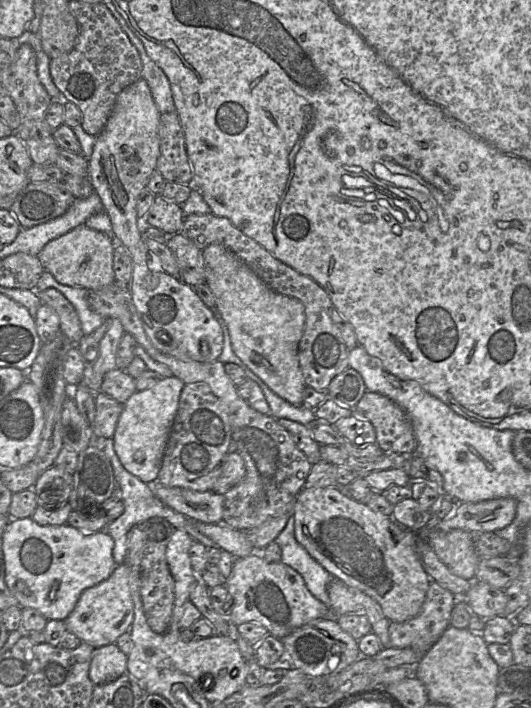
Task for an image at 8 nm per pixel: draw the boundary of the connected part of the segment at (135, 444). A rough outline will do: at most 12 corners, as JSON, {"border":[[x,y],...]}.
{"border":[[184,386],[136,391],[112,437],[123,467],[158,479]]}

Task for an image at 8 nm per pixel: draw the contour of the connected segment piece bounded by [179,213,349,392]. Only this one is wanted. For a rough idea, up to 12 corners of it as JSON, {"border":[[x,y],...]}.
{"border":[[190,214],[179,233],[200,250],[225,246],[271,289],[302,303],[306,386],[326,392],[349,367],[311,277],[276,259],[226,217]]}

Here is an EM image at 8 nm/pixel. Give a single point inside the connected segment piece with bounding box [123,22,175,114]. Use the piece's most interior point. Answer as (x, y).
(158, 82)

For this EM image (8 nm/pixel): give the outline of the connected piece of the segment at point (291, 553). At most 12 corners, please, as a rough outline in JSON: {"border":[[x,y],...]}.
{"border":[[290,516],[274,540],[280,561],[296,570],[329,607],[335,578],[296,540]]}

